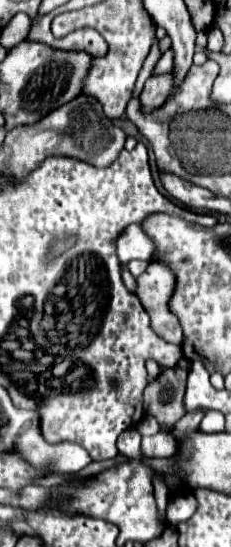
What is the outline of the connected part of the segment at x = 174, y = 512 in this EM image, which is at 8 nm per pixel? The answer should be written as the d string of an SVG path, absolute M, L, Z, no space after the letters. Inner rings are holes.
M191 493L173 497L173 499L169 501L169 505L167 505L167 513L165 513L167 525L177 527L179 523L191 519L191 515L195 513L195 509L197 509L197 503L195 503L195 497L193 497Z

